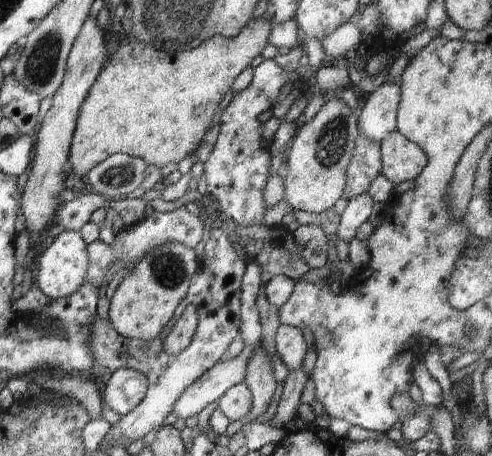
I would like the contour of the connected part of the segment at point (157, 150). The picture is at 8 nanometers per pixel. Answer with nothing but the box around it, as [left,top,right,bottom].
[68,16,273,183]

